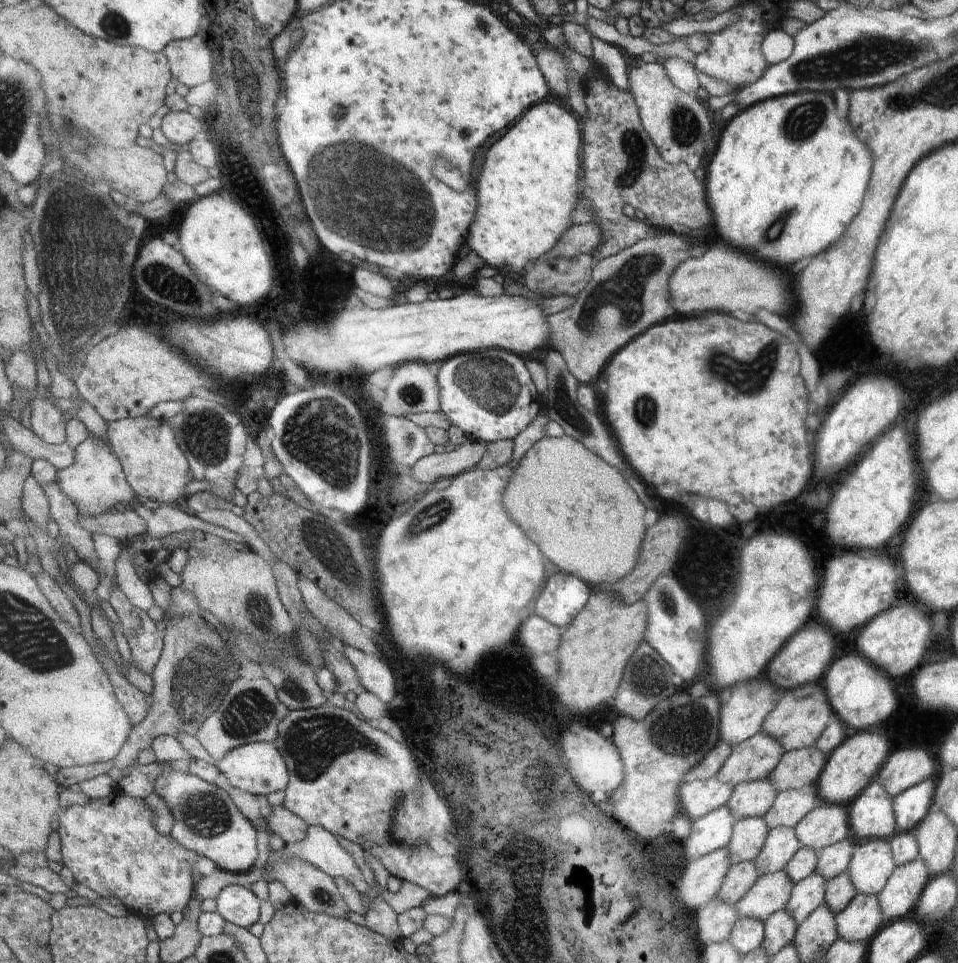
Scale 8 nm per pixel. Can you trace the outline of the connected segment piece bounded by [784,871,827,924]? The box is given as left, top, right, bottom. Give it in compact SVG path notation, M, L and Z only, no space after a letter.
M814 871L793 886L790 900L784 910L788 910L798 924L804 922L814 910L824 903L826 886L827 880L824 880L824 876Z

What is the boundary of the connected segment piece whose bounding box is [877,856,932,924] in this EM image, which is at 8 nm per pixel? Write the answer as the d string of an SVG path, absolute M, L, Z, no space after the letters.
M918 857L908 864L897 866L877 894L884 924L911 914L922 888L932 877L926 862Z

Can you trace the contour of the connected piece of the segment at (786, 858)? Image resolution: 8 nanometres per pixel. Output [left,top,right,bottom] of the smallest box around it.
[754,826,800,876]

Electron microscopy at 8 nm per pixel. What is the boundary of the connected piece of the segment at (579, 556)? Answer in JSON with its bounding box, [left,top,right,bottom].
[505,434,650,586]

